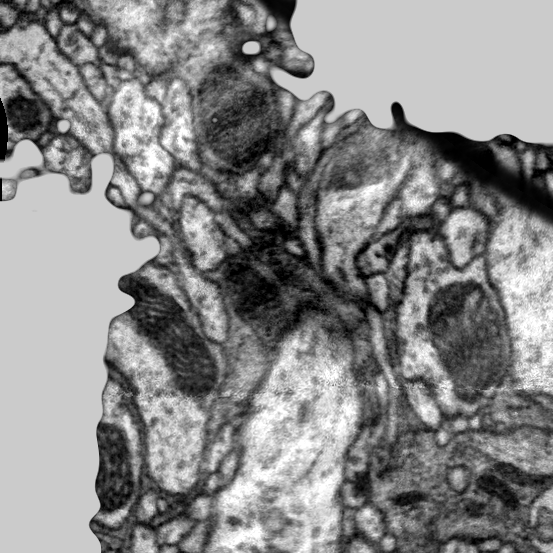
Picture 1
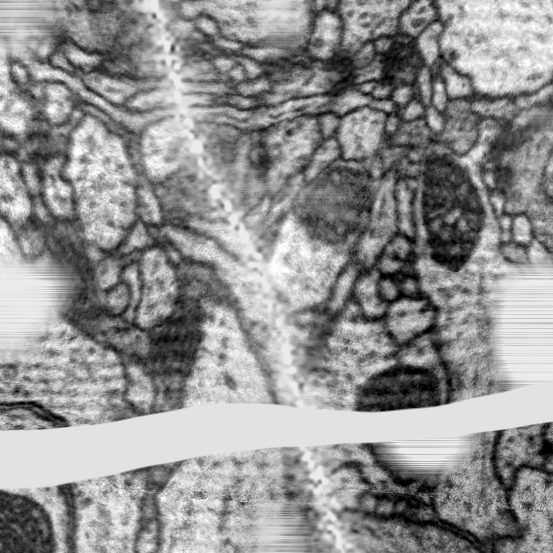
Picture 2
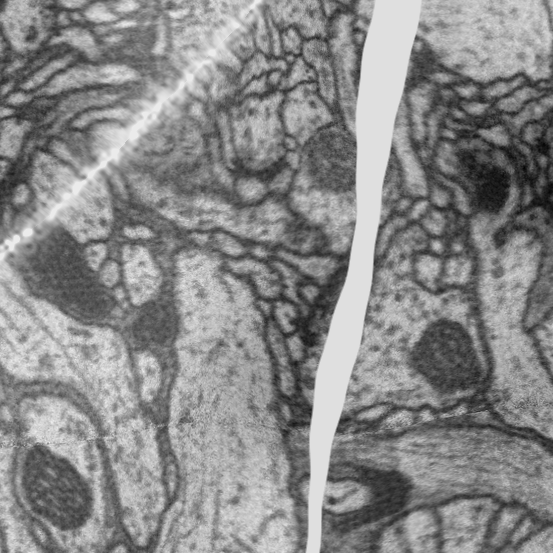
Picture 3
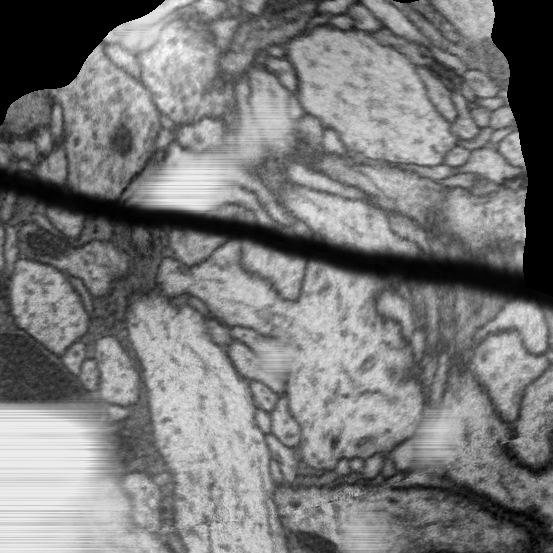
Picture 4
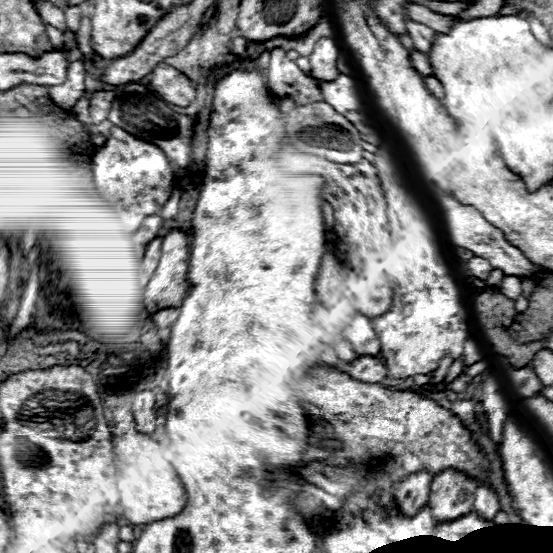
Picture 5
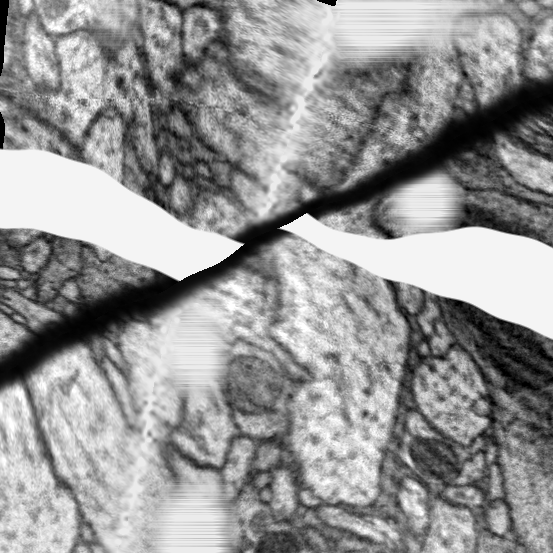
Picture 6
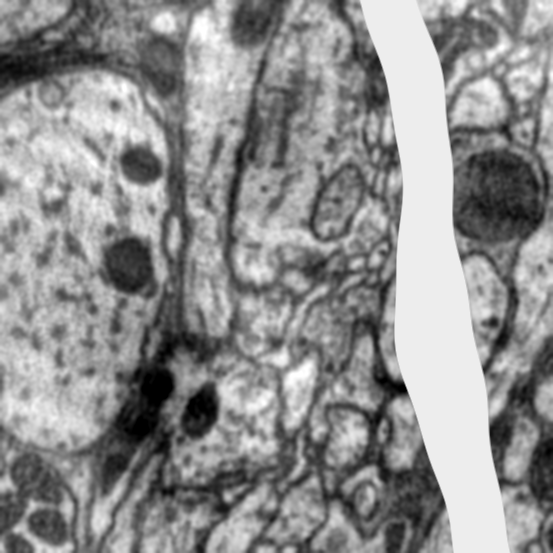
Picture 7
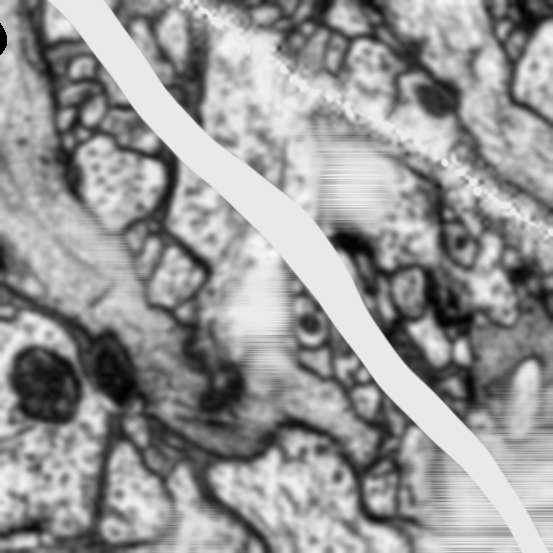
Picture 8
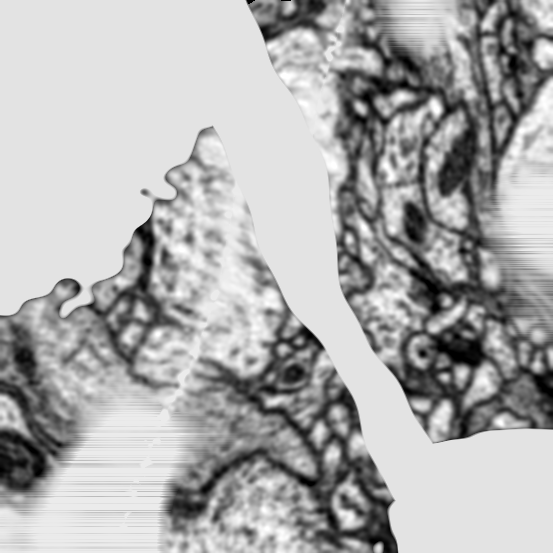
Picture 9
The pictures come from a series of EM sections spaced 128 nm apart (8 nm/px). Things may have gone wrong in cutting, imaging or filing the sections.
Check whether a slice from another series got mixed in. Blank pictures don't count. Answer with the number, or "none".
7

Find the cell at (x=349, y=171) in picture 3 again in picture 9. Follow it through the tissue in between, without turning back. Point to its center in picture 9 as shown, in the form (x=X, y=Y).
(x=445, y=167)

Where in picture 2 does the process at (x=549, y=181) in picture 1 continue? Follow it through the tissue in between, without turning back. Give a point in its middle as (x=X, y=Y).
(x=541, y=260)

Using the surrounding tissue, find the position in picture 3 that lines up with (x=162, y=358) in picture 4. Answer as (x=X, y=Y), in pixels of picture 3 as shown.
(x=189, y=271)

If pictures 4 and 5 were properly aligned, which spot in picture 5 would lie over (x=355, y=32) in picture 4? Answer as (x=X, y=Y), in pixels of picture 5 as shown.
(x=501, y=3)

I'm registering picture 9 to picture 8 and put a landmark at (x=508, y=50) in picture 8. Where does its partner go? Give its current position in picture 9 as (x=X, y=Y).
(x=497, y=109)

